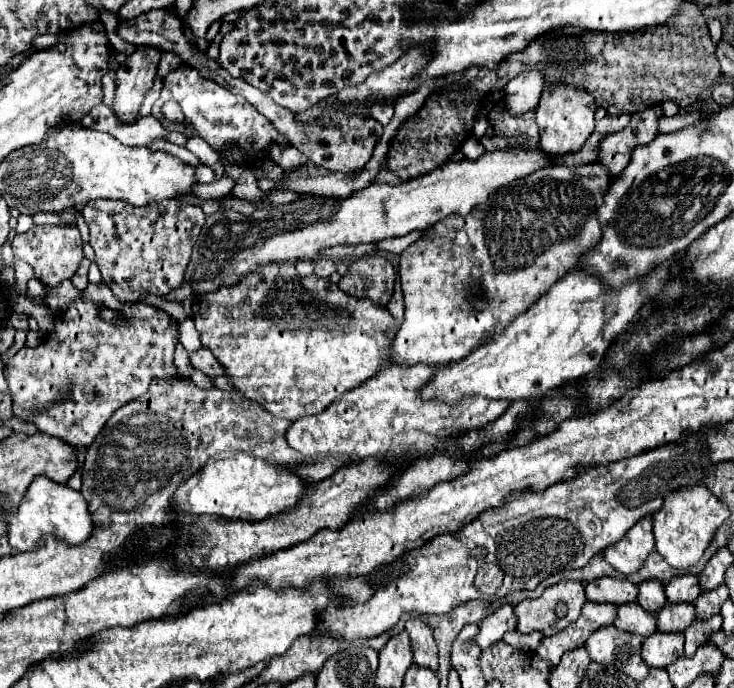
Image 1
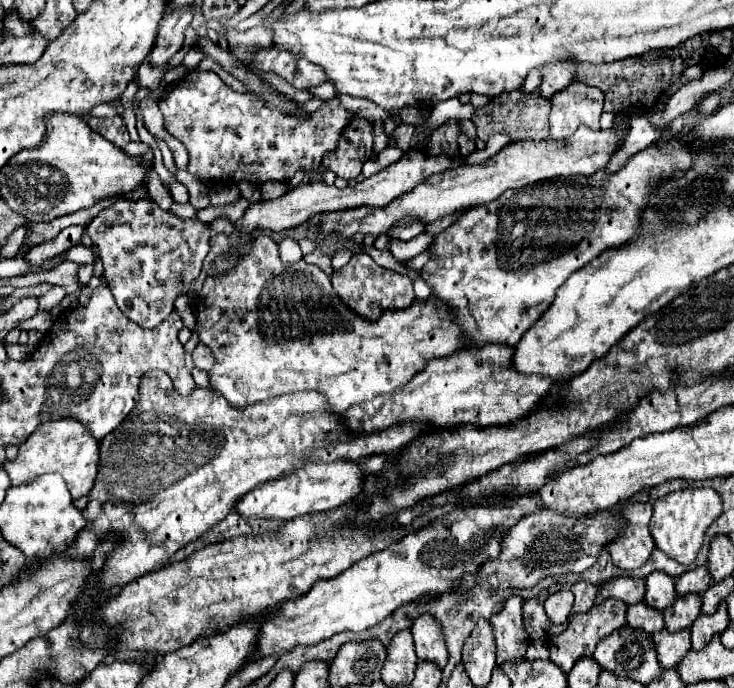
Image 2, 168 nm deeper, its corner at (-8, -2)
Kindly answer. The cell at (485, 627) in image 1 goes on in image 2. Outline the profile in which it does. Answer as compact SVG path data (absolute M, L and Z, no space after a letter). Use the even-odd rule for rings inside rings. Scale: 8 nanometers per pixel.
M509 596L505 602L505 608L495 614L489 622L493 628L495 644L497 644L497 662L523 658L529 638L523 628L523 616L521 616L523 598L521 596Z

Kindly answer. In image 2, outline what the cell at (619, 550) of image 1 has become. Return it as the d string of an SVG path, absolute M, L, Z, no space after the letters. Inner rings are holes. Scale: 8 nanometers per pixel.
M635 504L627 508L623 516L627 516L629 528L627 532L623 532L623 536L619 536L619 540L613 540L607 546L607 550L617 568L635 570L645 560L649 560L655 548L655 540L649 532L649 520L653 516L653 508L651 504Z

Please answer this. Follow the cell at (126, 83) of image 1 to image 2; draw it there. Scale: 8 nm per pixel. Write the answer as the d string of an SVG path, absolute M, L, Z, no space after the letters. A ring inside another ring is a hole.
M193 6L183 10L173 10L165 16L157 32L157 42L147 56L147 62L153 68L163 68L171 60L171 56L181 50L185 40L185 28L191 22L191 18L193 18Z

